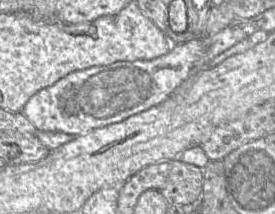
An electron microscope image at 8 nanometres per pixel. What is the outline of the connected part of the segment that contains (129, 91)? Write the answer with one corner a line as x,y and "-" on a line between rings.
193,37
152,60
118,61
73,71
31,96
21,113
39,131
72,136
121,122
161,104
197,69
205,67
207,39

